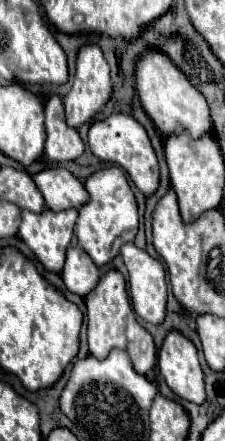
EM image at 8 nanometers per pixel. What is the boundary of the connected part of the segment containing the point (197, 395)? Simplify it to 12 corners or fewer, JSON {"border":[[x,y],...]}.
{"border":[[170,330],[158,368],[170,390],[204,402],[198,350],[180,330]]}

